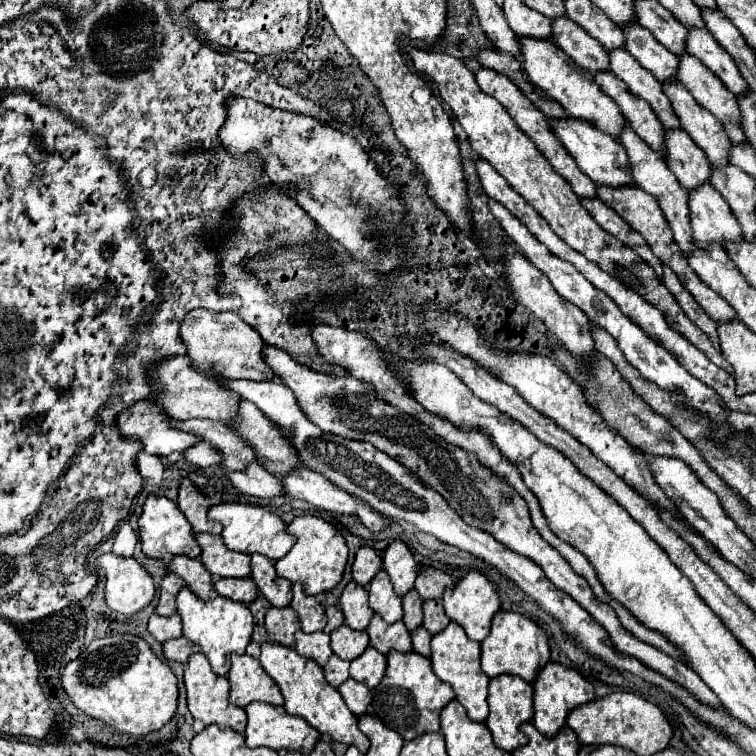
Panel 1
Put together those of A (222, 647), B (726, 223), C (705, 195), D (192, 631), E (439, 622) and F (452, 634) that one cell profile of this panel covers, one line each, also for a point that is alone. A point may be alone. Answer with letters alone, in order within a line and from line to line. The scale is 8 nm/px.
A D
B C
E
F

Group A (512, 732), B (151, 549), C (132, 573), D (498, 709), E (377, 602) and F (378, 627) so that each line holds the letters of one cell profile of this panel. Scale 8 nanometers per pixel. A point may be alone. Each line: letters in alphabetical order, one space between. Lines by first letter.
A D
B
C
E
F

